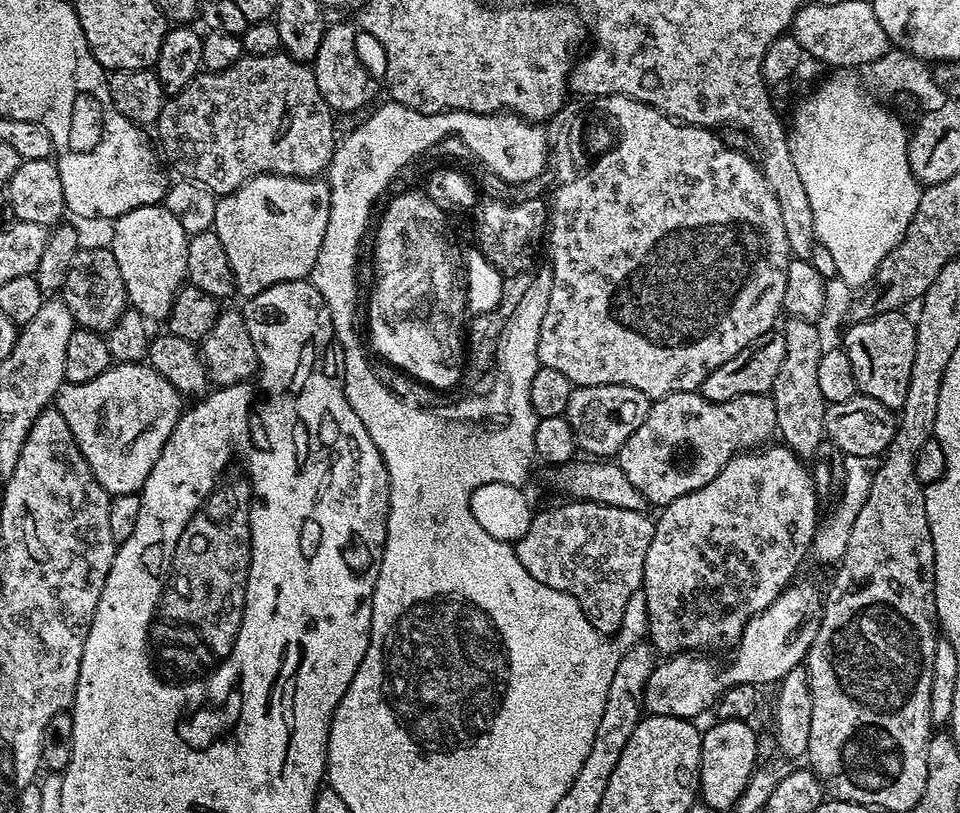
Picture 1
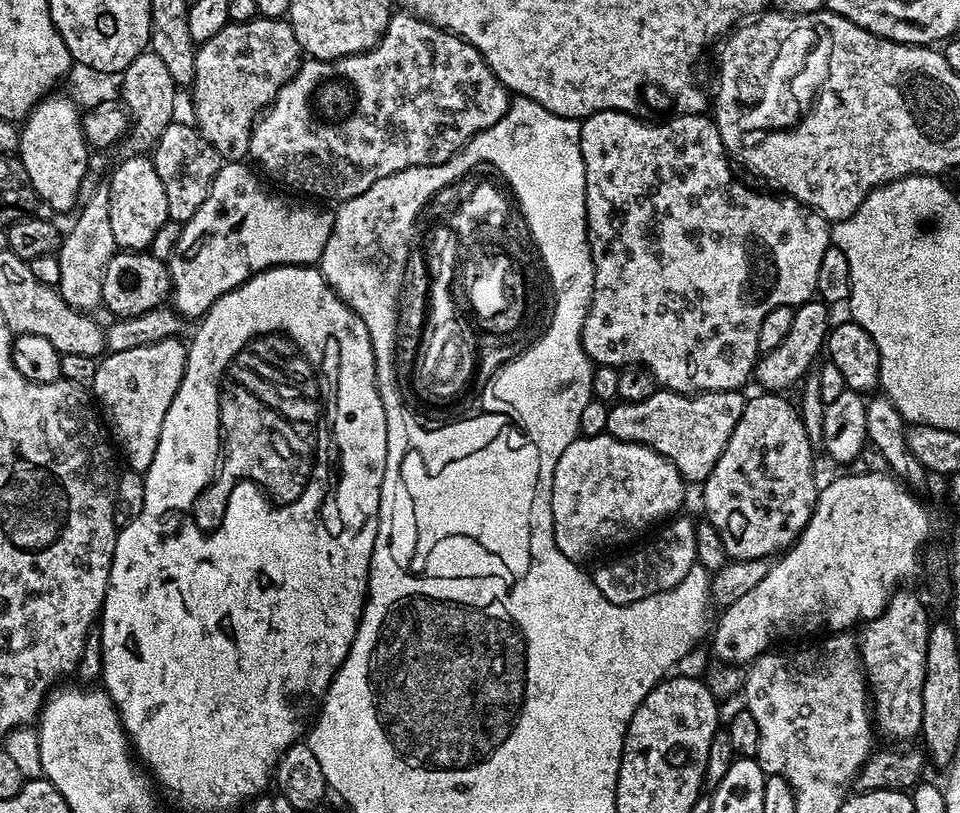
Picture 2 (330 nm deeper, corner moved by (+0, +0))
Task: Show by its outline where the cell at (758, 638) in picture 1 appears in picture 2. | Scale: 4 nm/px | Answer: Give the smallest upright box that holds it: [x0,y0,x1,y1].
[710,470,932,666]

